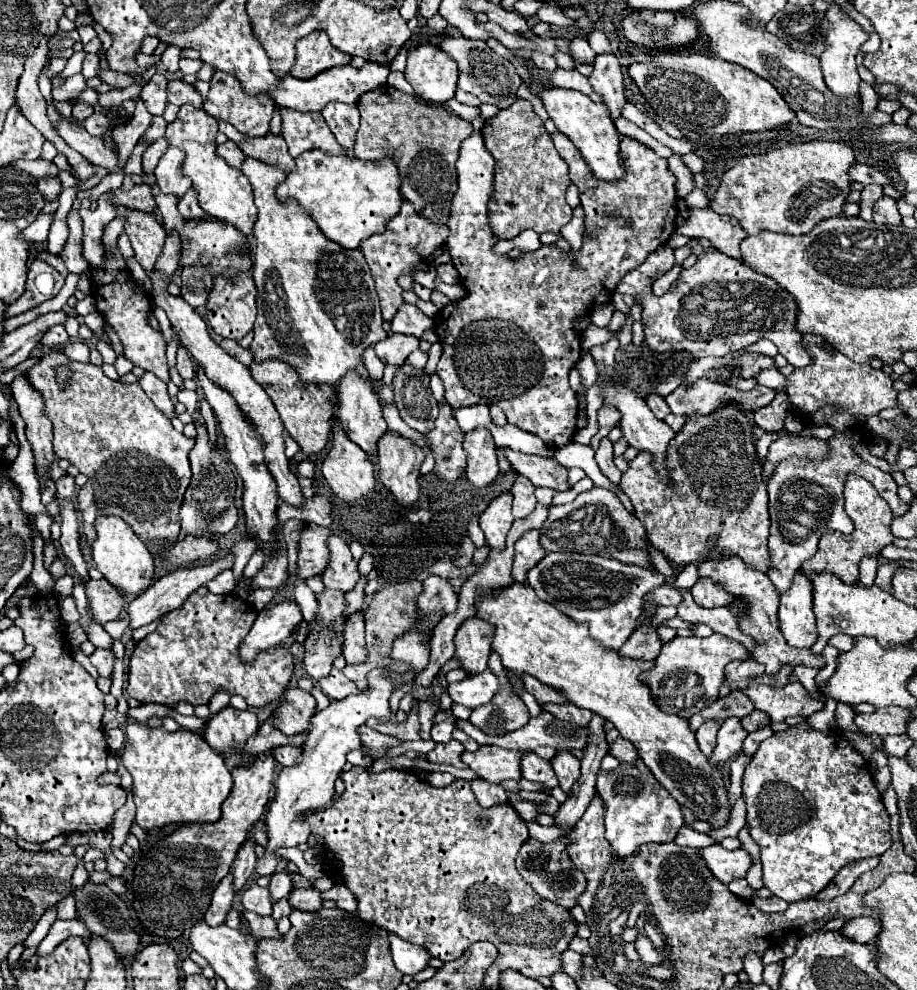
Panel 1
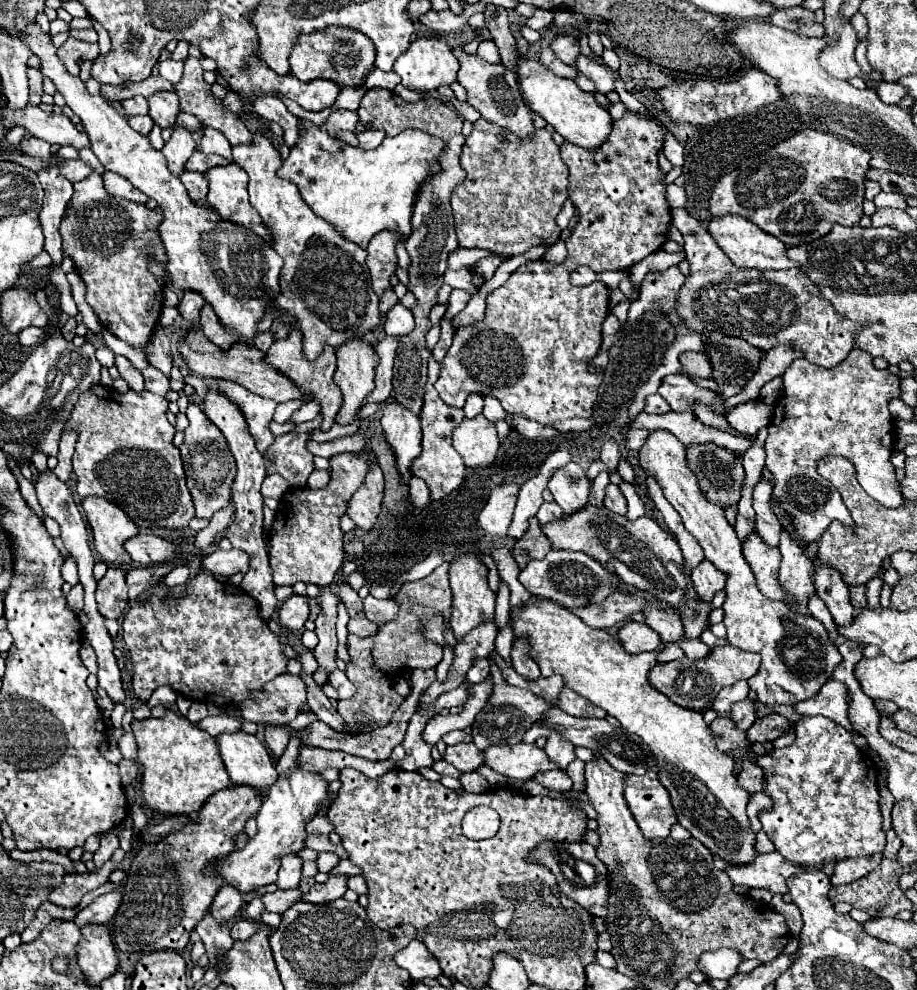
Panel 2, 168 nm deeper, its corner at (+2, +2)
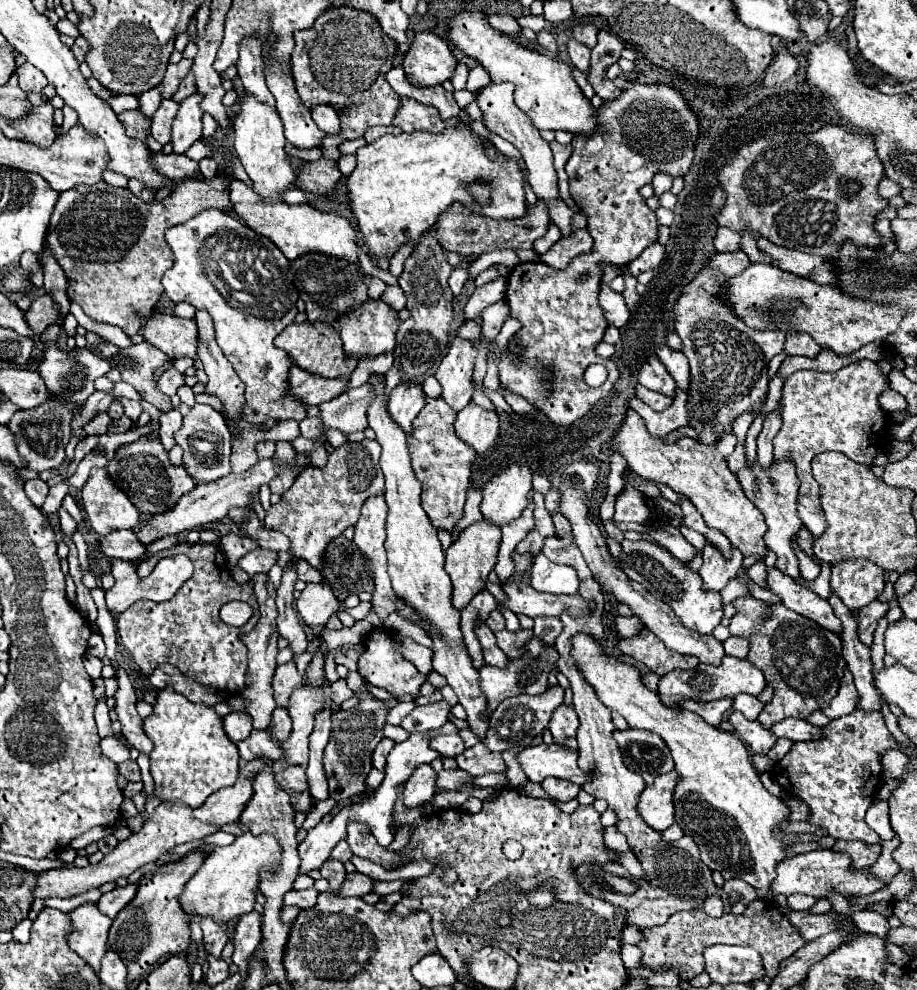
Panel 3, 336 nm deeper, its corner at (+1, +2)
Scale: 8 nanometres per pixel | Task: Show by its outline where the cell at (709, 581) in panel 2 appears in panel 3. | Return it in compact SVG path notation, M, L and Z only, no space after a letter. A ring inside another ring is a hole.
M710 545L704 547L704 563L700 567L704 589L720 591L732 577L736 577L740 569L742 569L742 553L738 549L734 549L734 557L726 561L722 553L710 549Z

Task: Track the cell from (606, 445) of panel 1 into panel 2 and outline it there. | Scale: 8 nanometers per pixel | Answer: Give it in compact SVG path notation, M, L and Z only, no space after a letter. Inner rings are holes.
M617 485L607 487L607 497L605 497L605 507L617 515L627 515L627 501Z

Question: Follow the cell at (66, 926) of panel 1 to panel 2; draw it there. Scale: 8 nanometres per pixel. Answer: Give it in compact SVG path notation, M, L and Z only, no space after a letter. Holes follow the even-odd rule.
M119 891L105 893L101 897L97 897L91 905L87 905L83 911L79 911L79 915L75 917L75 923L79 927L91 925L91 923L109 923L109 919L115 915L119 903L121 903Z

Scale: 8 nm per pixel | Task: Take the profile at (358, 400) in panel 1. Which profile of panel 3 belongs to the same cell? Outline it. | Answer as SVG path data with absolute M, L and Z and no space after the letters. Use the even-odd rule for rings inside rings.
M366 301L362 307L354 309L352 313L348 313L346 317L342 317L340 321L340 337L342 337L342 349L346 357L352 359L368 359L368 357L376 357L380 353L392 351L396 345L396 311L390 309L384 301Z

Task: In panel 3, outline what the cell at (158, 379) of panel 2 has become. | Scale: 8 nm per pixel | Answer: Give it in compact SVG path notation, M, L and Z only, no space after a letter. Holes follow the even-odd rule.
M170 367L170 369L162 371L162 375L158 377L156 383L158 383L158 389L160 389L162 393L166 393L166 395L174 395L176 389L178 389L180 385L184 385L184 375L178 373L174 367Z

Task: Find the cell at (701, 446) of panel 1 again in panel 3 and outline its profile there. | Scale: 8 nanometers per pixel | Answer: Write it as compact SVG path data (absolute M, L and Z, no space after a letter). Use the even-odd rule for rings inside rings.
M778 567L766 569L766 587L776 593L782 599L782 605L786 605L788 609L816 621L824 629L832 629L834 633L838 633L840 621L832 613L830 603L812 593L808 587L786 577Z

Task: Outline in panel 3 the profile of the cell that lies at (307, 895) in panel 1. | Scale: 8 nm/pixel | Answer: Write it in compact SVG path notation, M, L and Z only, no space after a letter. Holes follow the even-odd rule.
M348 873L342 887L338 889L340 897L350 897L350 895L360 897L366 893L372 893L372 879L362 873Z

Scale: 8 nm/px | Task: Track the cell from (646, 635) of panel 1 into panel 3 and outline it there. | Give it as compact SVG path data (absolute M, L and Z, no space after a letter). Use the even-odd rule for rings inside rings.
M616 617L616 631L622 639L626 637L636 637L636 633L640 635L644 631L644 625L638 617Z

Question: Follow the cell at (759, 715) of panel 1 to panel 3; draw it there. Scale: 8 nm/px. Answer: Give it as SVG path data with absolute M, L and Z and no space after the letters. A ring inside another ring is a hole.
M804 719L778 721L778 723L774 723L774 727L770 731L776 737L786 737L790 741L814 741L814 739L822 737L820 727L814 727L814 725L806 723Z

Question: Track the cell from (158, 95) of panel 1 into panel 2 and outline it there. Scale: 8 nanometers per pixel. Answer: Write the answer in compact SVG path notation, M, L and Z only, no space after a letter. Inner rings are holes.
M163 91L163 93L149 97L149 117L161 129L173 127L179 113L181 113L181 109L179 109L179 101L177 101L175 93Z

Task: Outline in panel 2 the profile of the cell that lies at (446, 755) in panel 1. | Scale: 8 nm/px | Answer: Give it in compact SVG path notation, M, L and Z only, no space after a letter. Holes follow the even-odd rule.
M459 743L453 747L447 747L445 761L455 765L459 771L475 771L485 763L485 757L481 757L481 751L473 743Z

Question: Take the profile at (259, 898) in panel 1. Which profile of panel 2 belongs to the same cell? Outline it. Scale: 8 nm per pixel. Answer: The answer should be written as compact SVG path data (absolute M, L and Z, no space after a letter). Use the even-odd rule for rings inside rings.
M291 889L291 891L275 891L275 893L267 893L263 895L263 905L267 911L273 911L273 913L279 913L283 915L285 909L289 909L289 905L297 903L303 899L303 891L301 889Z

